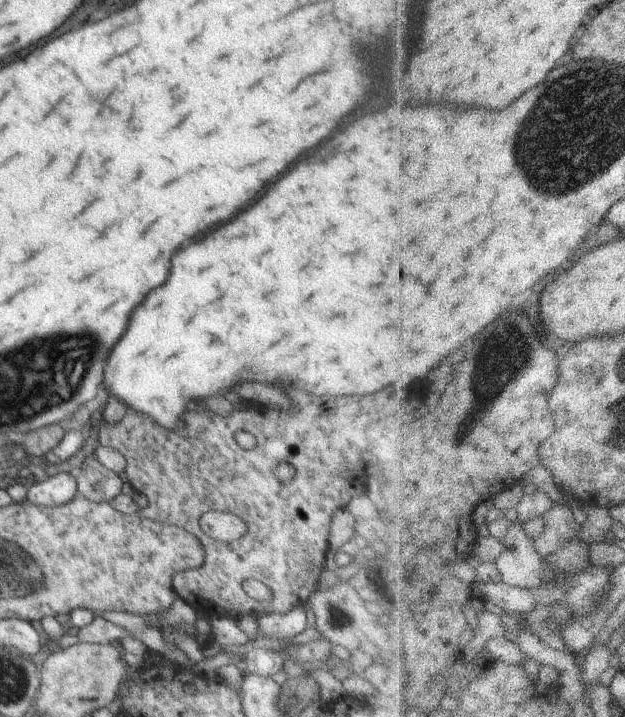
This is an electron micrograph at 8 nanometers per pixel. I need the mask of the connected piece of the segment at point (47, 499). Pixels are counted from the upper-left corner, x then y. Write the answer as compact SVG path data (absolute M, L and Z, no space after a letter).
M58 473L44 482L36 481L27 490L27 500L39 507L61 507L78 495L77 479L70 473Z

